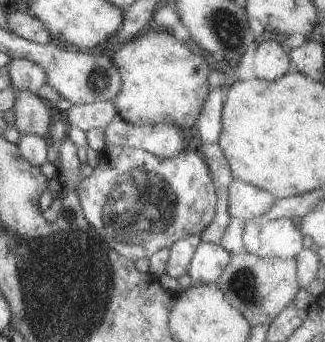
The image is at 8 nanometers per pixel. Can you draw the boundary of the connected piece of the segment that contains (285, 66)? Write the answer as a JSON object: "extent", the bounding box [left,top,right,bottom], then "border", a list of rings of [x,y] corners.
{"extent":[252,40,290,80],"border":[[[263,40],[256,47],[252,57],[254,76],[274,80],[289,71],[290,59],[276,40]]]}

